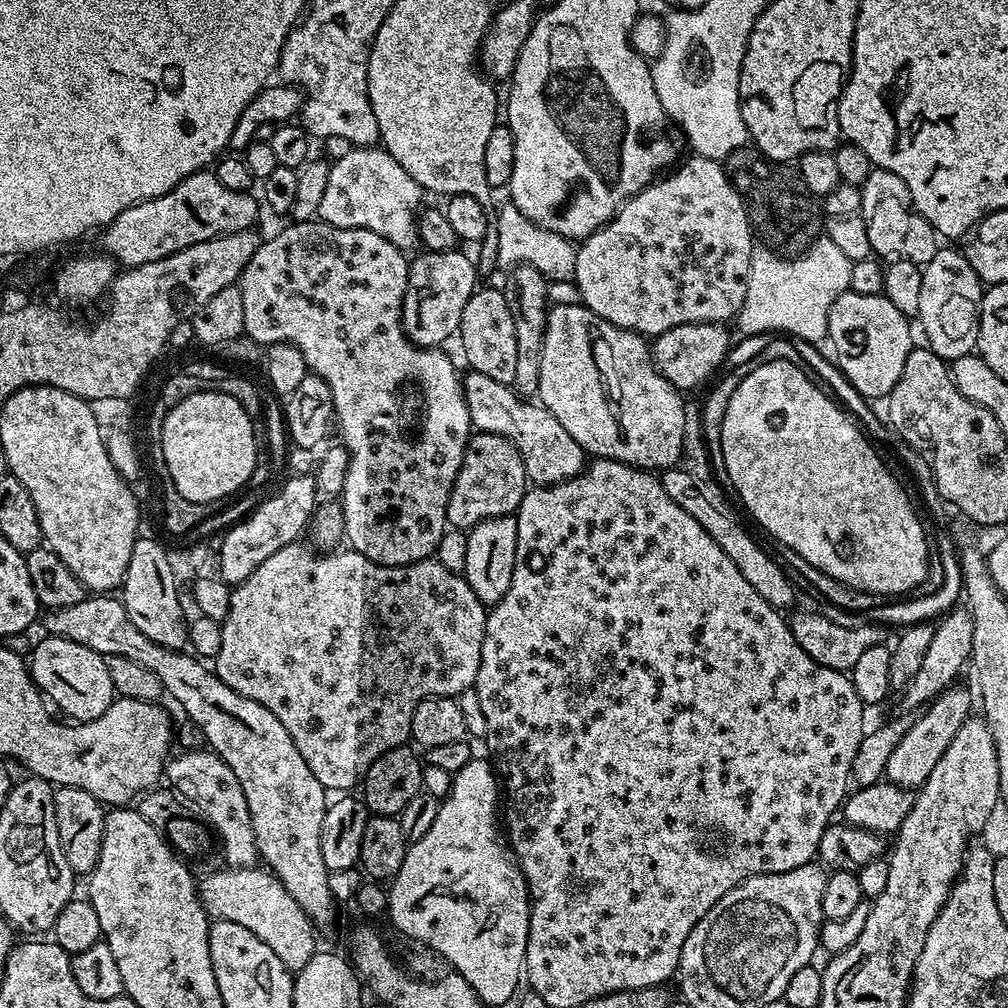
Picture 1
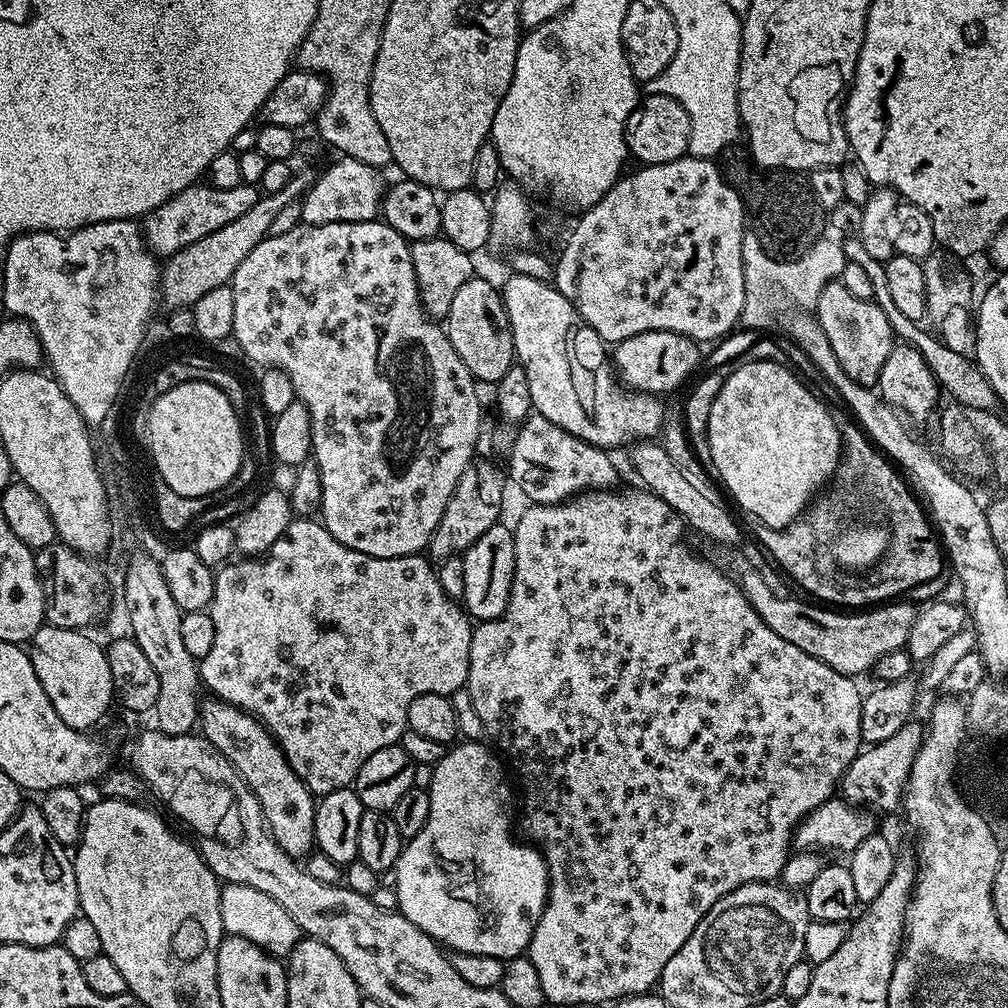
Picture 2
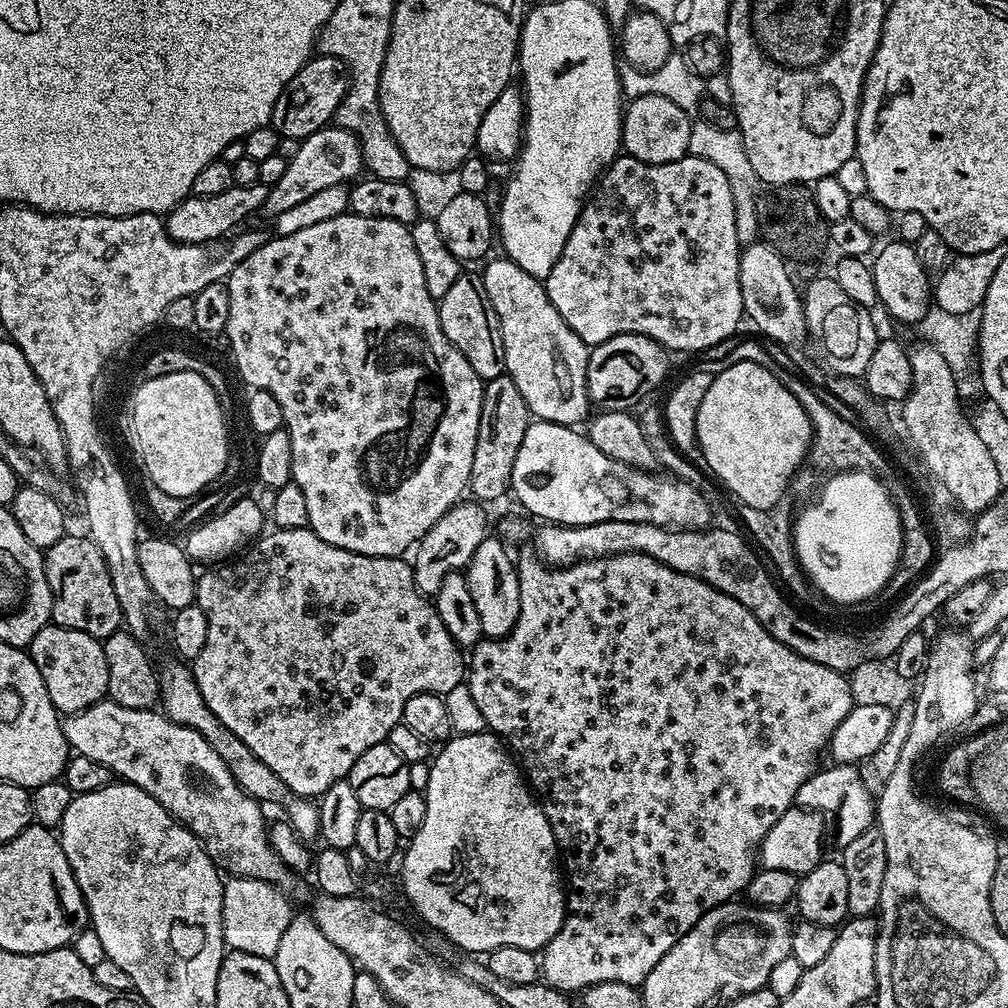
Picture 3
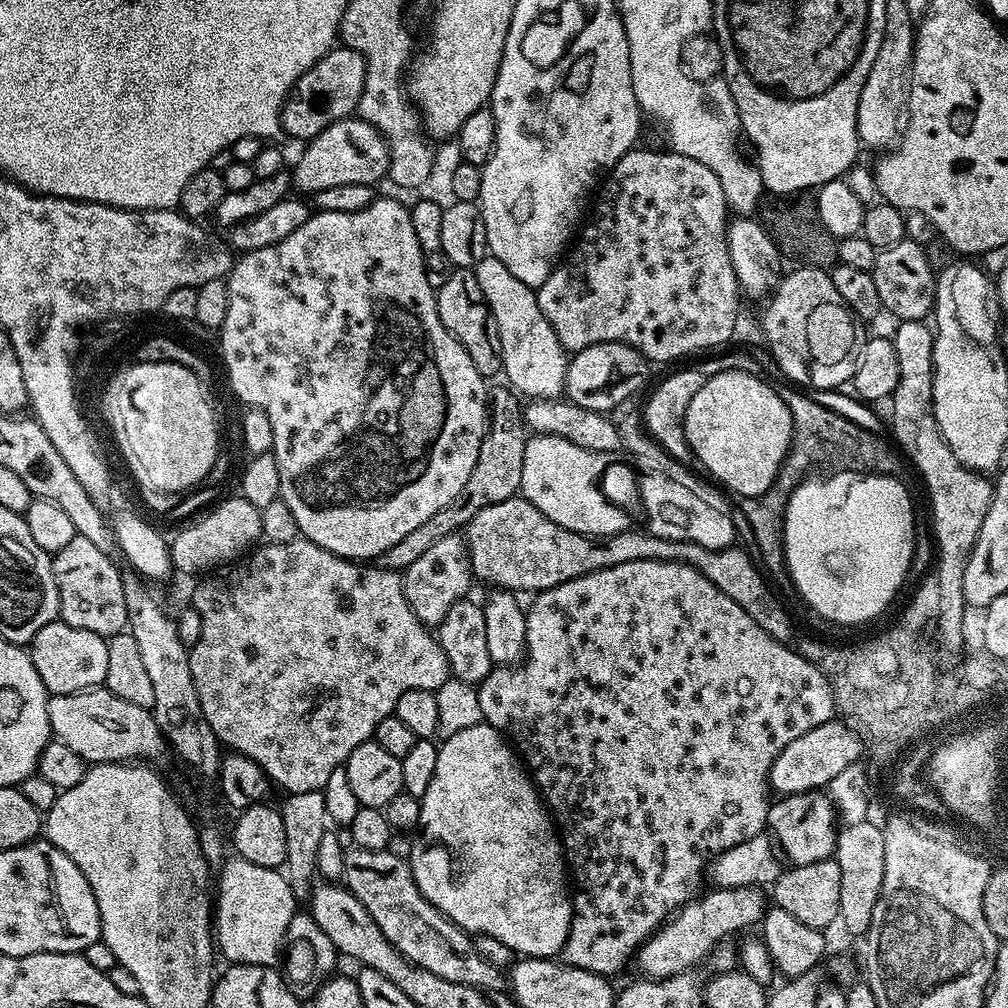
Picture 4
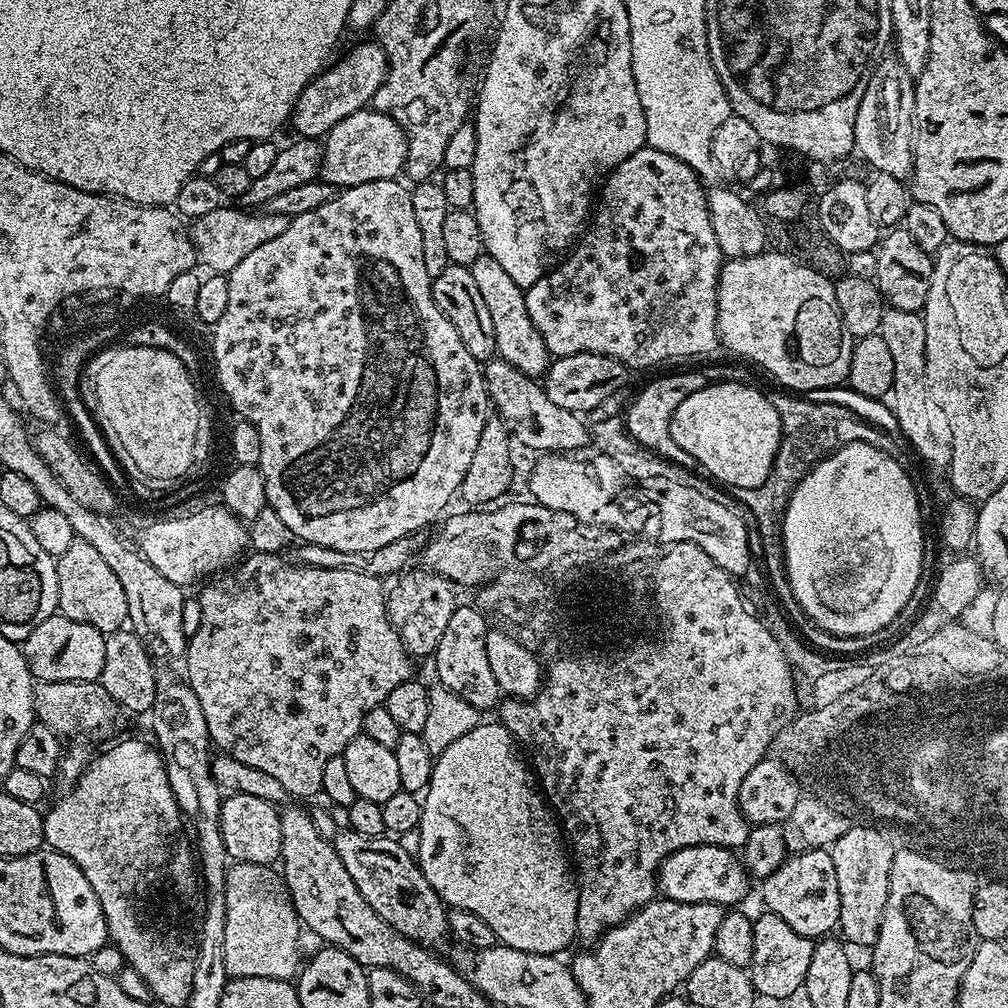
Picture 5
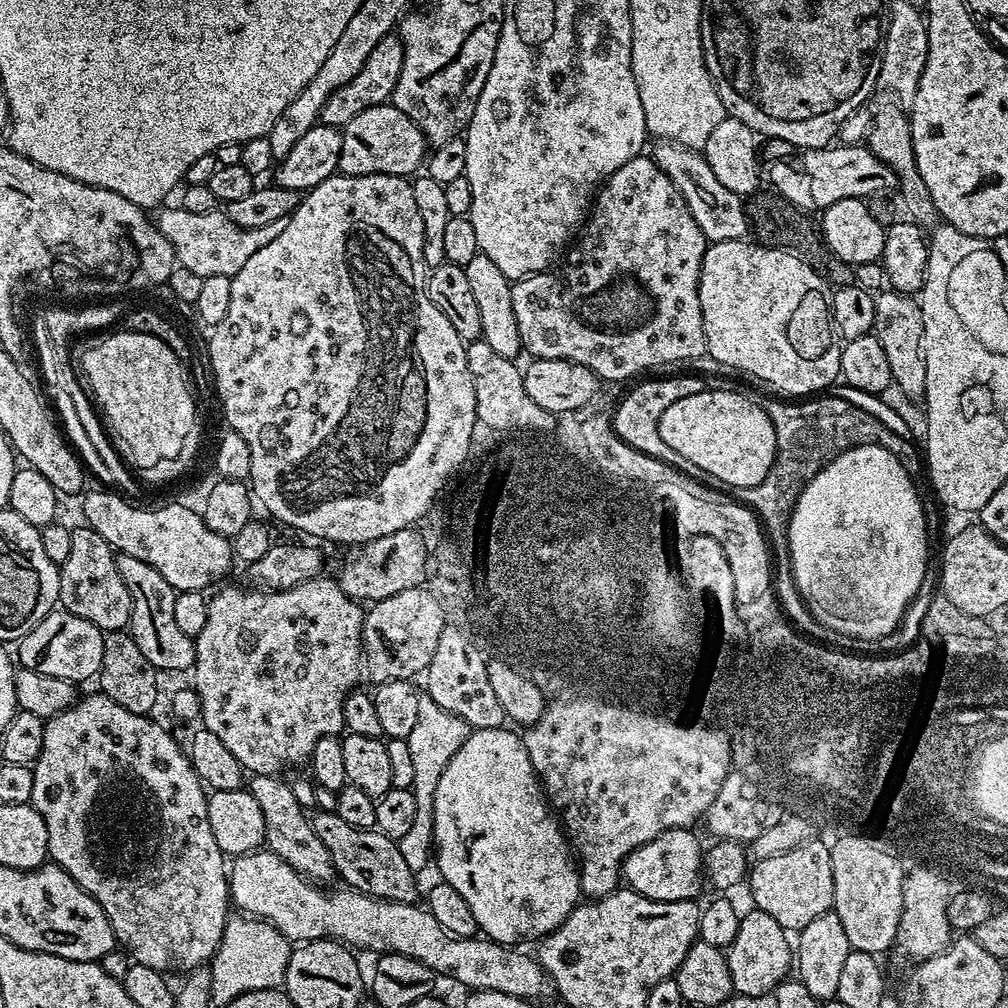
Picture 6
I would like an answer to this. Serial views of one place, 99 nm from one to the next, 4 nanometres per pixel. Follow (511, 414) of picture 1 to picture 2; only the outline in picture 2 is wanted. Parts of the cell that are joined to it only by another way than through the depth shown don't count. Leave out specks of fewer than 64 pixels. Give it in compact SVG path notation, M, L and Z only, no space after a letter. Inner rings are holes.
M533 414L519 425L512 451L506 457L506 463L509 464L506 472L511 483L513 480L520 487L521 494L528 499L528 502L532 504L560 504L563 500L571 500L572 497L578 496L582 492L615 489L617 487L616 468L608 456L611 455L605 449L595 448L585 440L571 436L566 430L562 430L546 417Z

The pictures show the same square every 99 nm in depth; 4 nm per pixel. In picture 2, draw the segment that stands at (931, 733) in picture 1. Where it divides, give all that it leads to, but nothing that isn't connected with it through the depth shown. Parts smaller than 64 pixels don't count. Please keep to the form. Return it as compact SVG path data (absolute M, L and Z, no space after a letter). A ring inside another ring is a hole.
M916 720L908 721L896 734L882 743L863 749L856 756L854 762L844 772L844 777L840 783L841 795L848 802L856 806L866 805L875 811L890 812L899 809L903 801L904 790L908 785L909 770L912 768L913 760L921 748L925 734L923 725L916 722Z

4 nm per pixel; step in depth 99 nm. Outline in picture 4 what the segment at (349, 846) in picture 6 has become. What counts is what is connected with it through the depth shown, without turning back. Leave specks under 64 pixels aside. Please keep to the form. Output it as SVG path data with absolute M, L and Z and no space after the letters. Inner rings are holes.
M355 846L347 849L343 856L345 880L343 883L348 891L354 894L354 898L358 898L358 902L362 902L362 906L366 906L370 918L374 918L374 922L378 922L378 930L382 930L384 937L410 963L422 970L430 970L430 974L438 974L438 978L446 978L446 982L458 982L462 986L474 986L487 993L505 991L505 973L499 968L490 966L490 962L486 962L486 958L482 958L482 954L478 954L475 939L464 929L459 928L450 918L443 916L425 898L422 890L418 890L418 882L414 882L412 866L408 860L398 858L390 850L366 850Z

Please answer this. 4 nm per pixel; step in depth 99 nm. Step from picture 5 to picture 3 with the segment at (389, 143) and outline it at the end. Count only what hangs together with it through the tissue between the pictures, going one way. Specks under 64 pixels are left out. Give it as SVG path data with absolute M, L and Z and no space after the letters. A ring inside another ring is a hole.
M339 126L319 128L305 140L299 141L295 148L296 153L287 157L288 165L282 178L278 178L278 182L268 189L262 209L263 215L268 215L268 218L274 218L282 214L282 210L290 210L293 206L306 202L306 198L313 194L330 190L330 186L347 185L355 181L364 168L364 155L358 138Z

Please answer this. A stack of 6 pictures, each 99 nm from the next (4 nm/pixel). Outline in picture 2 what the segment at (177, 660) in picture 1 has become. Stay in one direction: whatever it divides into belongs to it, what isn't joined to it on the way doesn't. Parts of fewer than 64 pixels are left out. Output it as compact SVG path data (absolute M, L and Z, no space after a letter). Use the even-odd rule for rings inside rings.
M215 698L205 699L201 703L198 728L204 739L235 766L237 774L244 779L254 798L258 798L264 823L268 825L268 833L277 846L291 856L307 857L314 848L317 801L298 774L294 774L290 762L286 762L276 739L249 712Z

